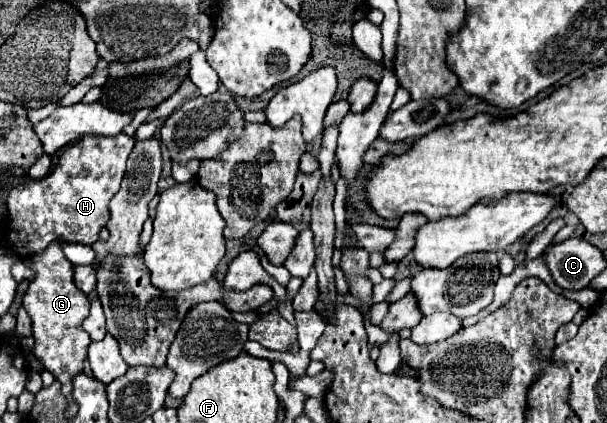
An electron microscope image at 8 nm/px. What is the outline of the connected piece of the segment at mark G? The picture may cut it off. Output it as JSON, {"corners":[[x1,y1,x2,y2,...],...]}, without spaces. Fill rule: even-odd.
{"corners":[[54,241,42,253,24,259,24,265,36,275,24,293,24,309,32,319,32,335,36,339,32,355,54,373,62,387,68,389,66,395,70,397,70,381,84,371,86,349,90,345,90,337,82,329,82,319,86,319,90,311,90,301,74,285,74,265,66,259,62,247,64,241]]}

